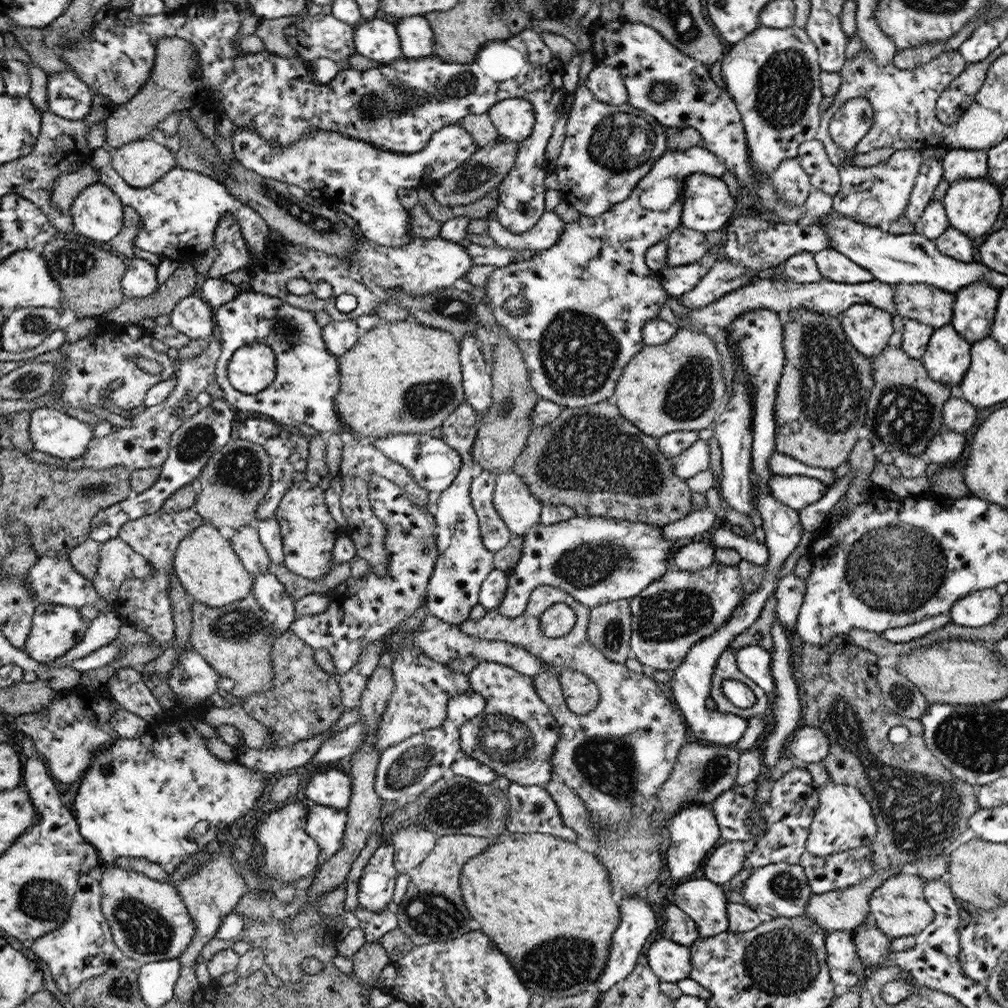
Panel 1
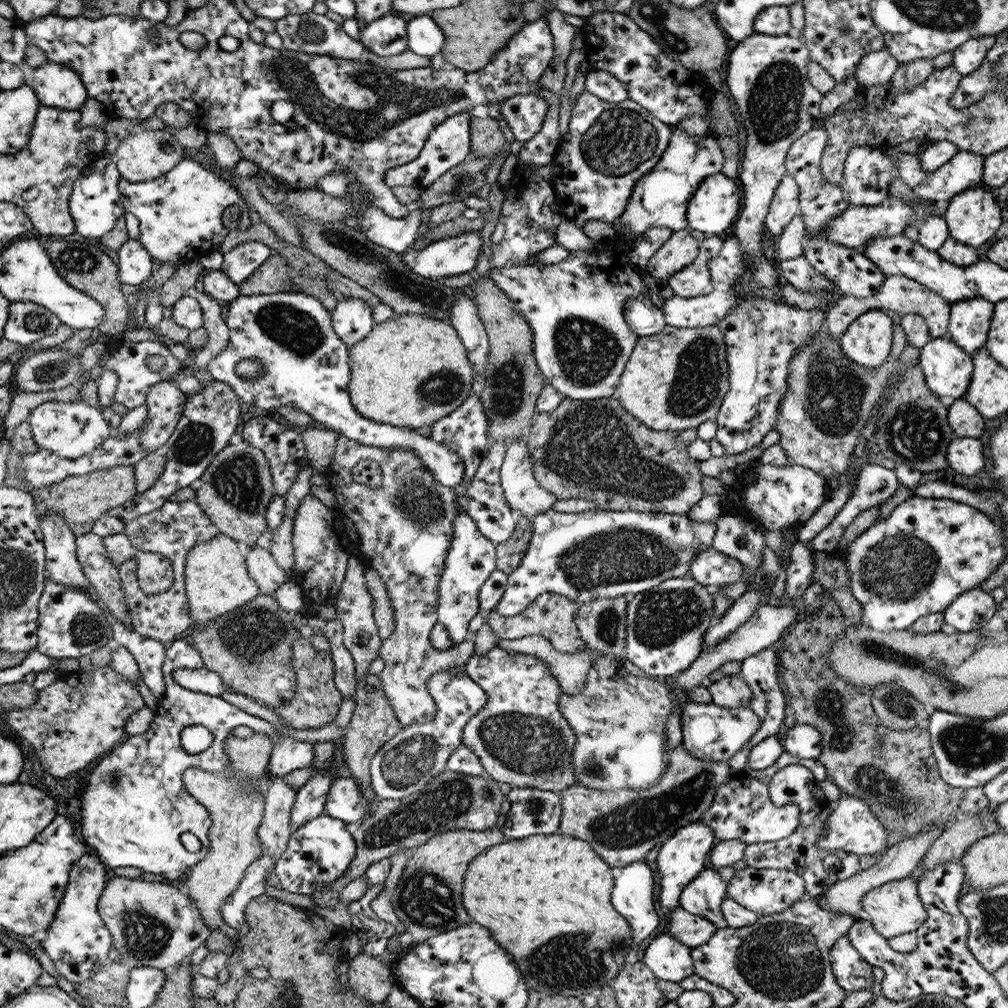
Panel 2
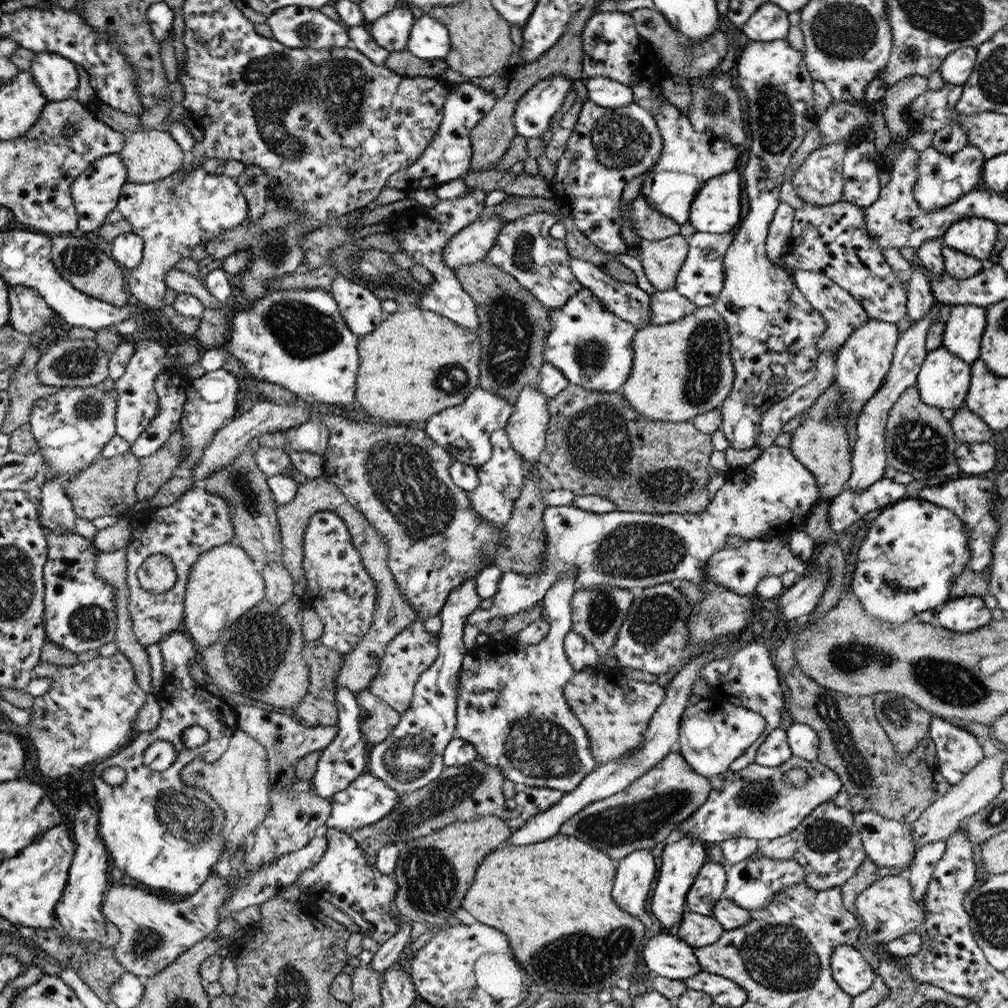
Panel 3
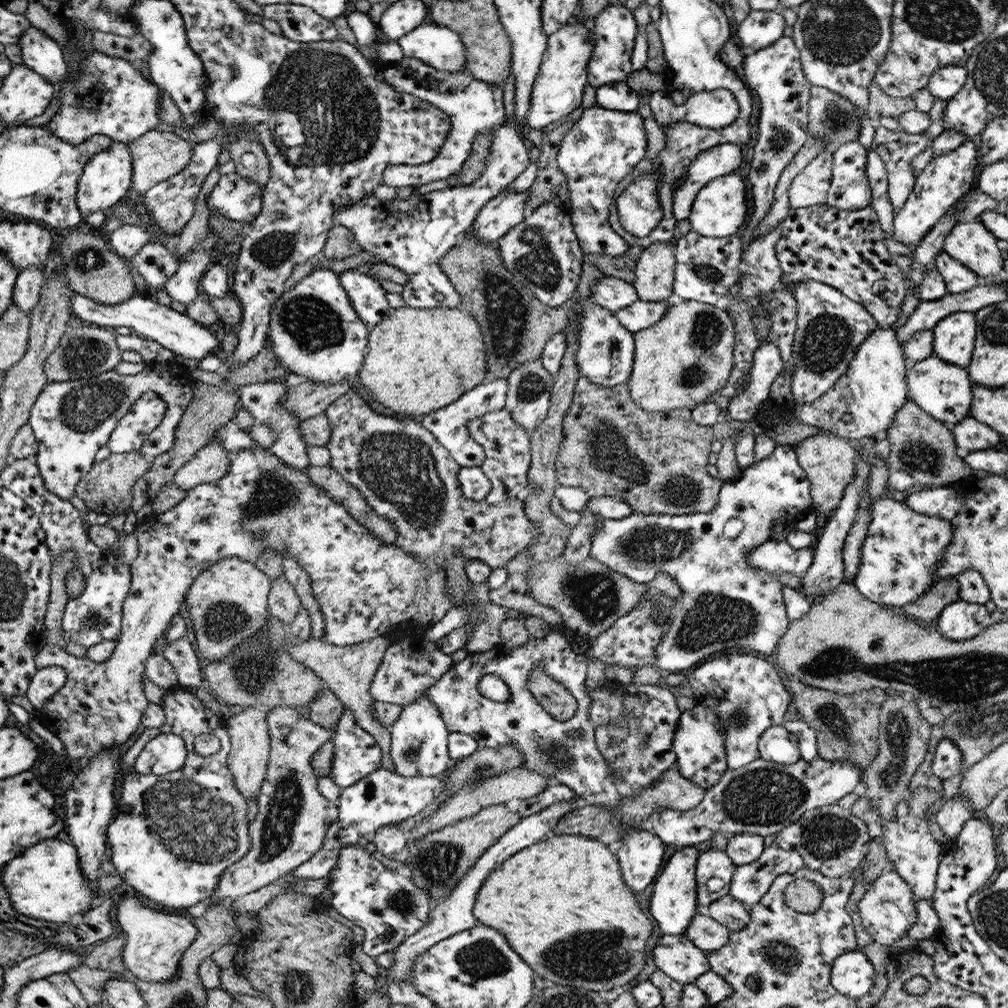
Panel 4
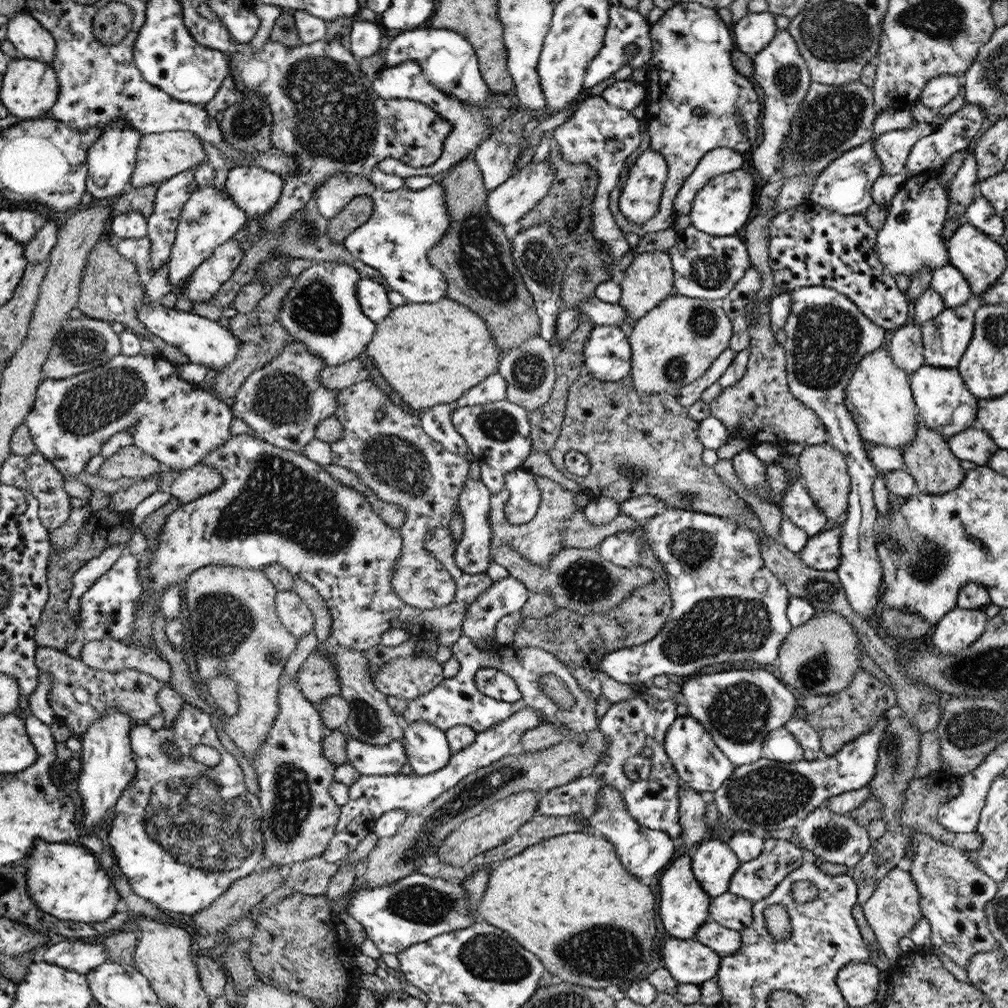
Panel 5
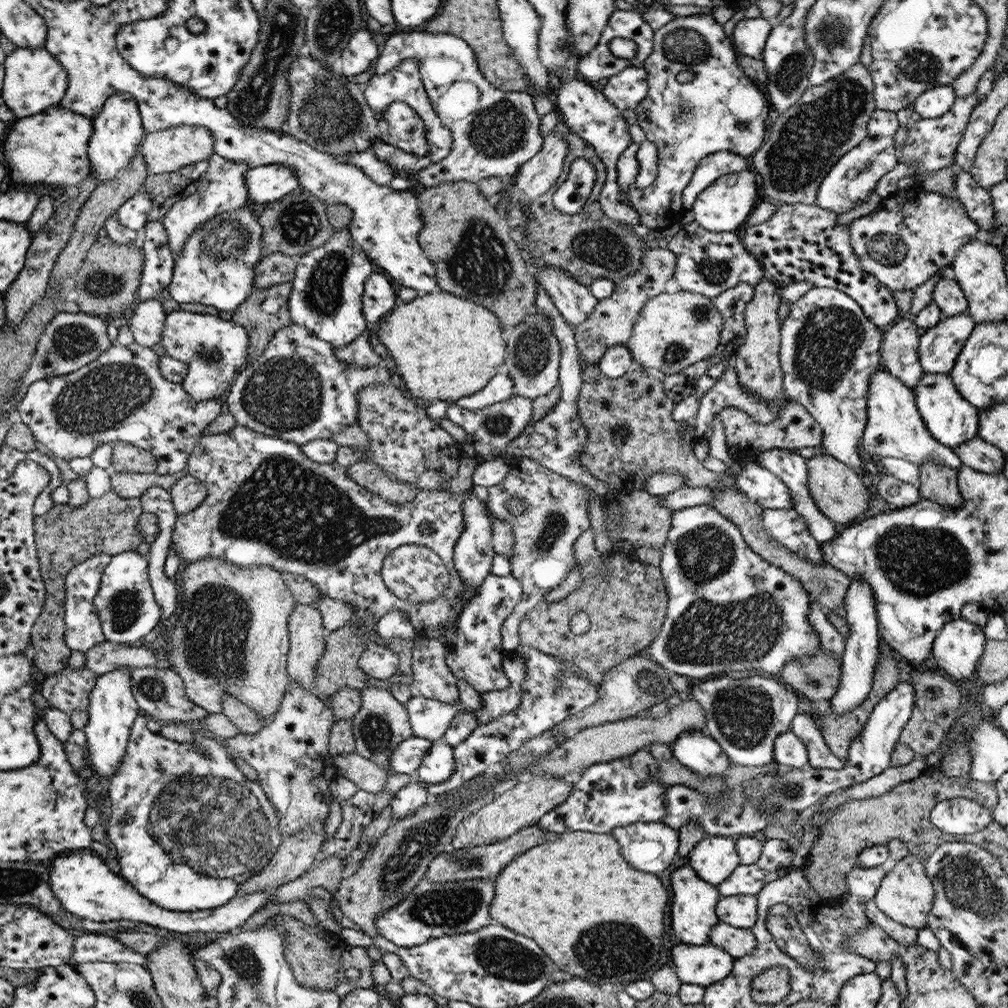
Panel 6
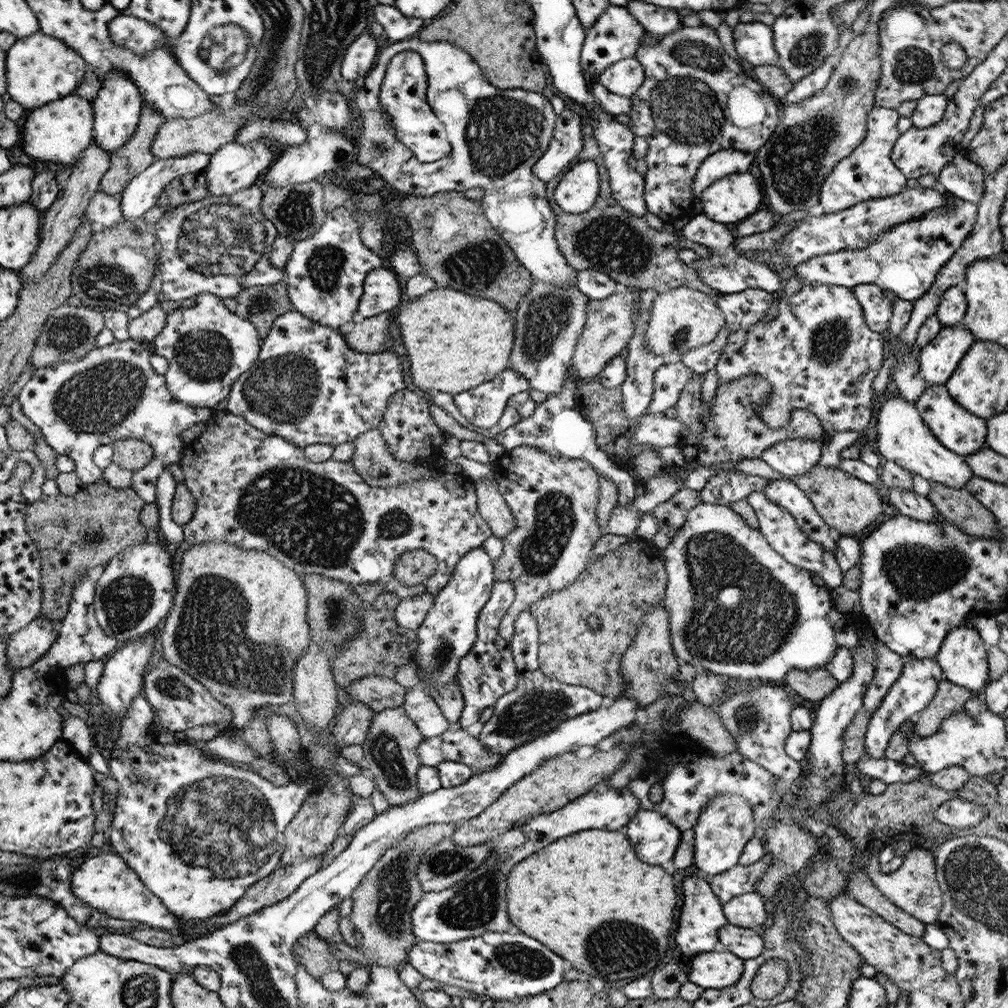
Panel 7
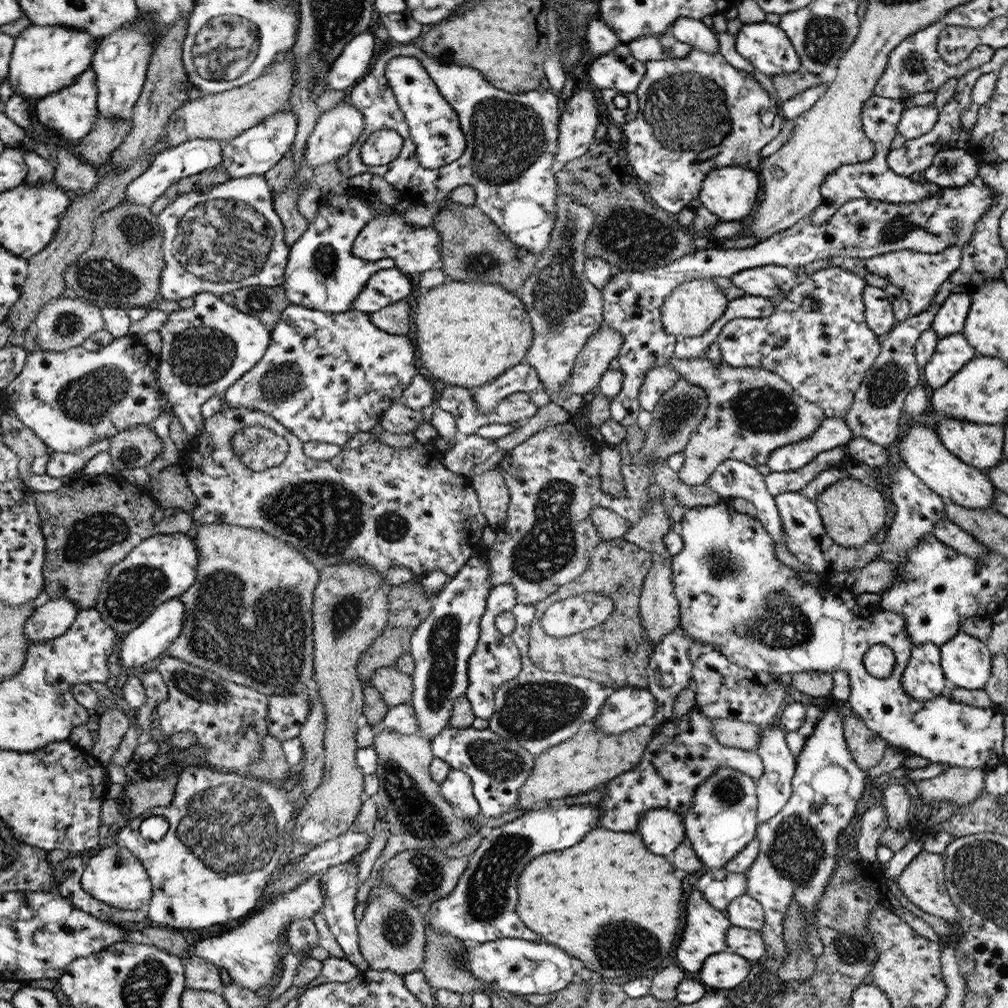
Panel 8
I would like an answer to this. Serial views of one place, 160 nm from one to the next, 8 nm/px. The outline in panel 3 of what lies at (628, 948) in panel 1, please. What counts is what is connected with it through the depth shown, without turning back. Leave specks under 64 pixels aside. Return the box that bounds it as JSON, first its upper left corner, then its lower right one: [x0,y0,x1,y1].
[614,849,657,922]

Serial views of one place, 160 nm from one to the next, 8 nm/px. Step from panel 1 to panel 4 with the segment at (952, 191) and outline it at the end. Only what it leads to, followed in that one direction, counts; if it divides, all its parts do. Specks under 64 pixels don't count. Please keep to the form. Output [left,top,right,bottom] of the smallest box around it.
[943,221,1007,281]

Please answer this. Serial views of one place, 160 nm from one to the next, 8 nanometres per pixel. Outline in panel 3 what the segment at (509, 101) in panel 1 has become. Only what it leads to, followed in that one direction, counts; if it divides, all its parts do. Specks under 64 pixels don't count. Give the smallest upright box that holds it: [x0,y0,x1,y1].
[514,74,575,139]

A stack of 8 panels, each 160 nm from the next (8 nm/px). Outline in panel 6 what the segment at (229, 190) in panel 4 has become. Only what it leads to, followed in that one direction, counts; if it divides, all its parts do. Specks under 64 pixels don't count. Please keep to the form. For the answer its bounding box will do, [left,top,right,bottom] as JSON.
[245,164,300,204]

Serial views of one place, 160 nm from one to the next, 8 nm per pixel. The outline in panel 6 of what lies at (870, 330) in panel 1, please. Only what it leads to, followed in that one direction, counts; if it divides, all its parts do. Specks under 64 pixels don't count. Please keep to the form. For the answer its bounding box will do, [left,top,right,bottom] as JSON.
[859,368,963,470]

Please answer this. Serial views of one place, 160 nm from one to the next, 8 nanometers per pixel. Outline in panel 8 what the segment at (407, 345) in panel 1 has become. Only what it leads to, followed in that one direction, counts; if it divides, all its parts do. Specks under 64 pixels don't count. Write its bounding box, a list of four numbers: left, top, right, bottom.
[413,280,532,389]

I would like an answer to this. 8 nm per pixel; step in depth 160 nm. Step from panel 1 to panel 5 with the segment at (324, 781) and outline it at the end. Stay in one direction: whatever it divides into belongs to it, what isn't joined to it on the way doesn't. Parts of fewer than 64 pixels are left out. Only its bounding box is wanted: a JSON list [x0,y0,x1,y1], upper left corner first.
[321,706,544,864]

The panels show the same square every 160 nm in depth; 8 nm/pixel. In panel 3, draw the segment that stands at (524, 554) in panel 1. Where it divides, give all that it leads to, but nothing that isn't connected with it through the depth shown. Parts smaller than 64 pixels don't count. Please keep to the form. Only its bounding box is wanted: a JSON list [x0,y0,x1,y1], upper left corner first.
[488,445,819,644]

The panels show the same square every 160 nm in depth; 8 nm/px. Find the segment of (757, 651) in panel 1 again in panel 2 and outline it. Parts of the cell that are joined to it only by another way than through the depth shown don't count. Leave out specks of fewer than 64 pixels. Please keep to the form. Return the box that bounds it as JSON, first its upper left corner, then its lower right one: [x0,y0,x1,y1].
[727,647,787,771]

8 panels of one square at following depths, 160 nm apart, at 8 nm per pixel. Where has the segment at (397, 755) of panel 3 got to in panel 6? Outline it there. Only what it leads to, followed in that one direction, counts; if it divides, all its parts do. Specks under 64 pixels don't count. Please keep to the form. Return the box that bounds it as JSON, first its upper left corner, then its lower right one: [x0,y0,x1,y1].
[415,739,454,784]

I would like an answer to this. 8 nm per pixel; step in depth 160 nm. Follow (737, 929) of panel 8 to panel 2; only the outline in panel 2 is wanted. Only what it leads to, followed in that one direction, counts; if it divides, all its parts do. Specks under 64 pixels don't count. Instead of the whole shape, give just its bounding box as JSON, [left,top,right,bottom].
[667,905,718,950]

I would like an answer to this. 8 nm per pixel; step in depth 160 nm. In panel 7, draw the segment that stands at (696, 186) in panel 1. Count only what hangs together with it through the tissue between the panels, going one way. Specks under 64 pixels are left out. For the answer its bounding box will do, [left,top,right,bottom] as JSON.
[699,170,763,225]

